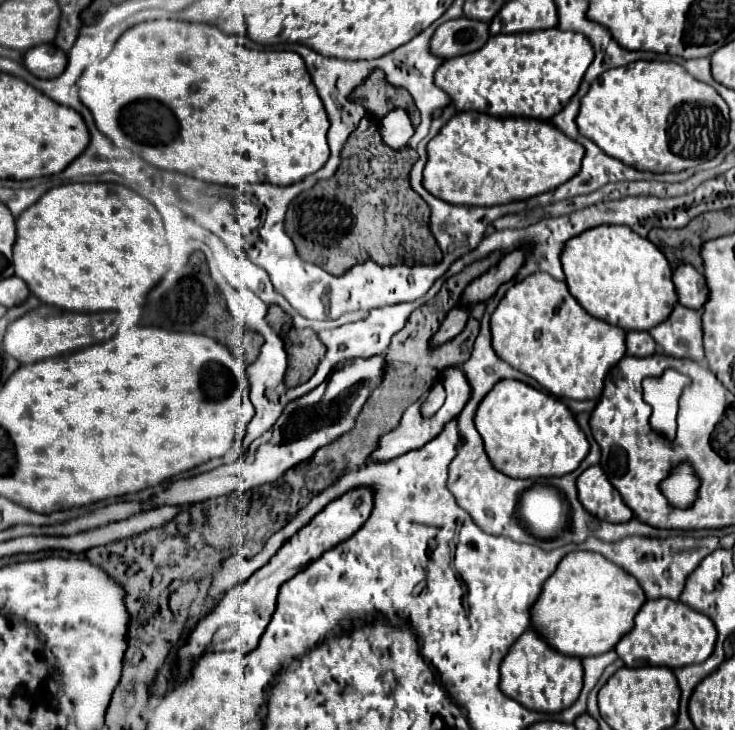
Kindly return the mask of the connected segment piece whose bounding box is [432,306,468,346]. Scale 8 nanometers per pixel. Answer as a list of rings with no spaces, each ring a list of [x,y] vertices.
[[[456,306],[456,308],[444,318],[444,322],[442,322],[442,326],[438,328],[438,332],[432,336],[432,344],[434,344],[434,346],[440,346],[440,344],[452,340],[452,338],[464,328],[466,318],[468,318],[468,310]]]

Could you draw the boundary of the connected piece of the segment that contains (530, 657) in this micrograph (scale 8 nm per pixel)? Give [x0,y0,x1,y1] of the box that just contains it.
[500,628,582,712]

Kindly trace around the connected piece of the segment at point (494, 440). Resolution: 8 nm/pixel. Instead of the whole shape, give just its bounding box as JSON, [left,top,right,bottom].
[474,380,590,478]

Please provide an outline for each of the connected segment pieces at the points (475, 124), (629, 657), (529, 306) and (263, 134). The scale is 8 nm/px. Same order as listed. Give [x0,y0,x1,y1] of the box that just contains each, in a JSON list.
[[422,112,584,206],[614,600,716,668],[490,272,626,400],[76,20,330,186]]

